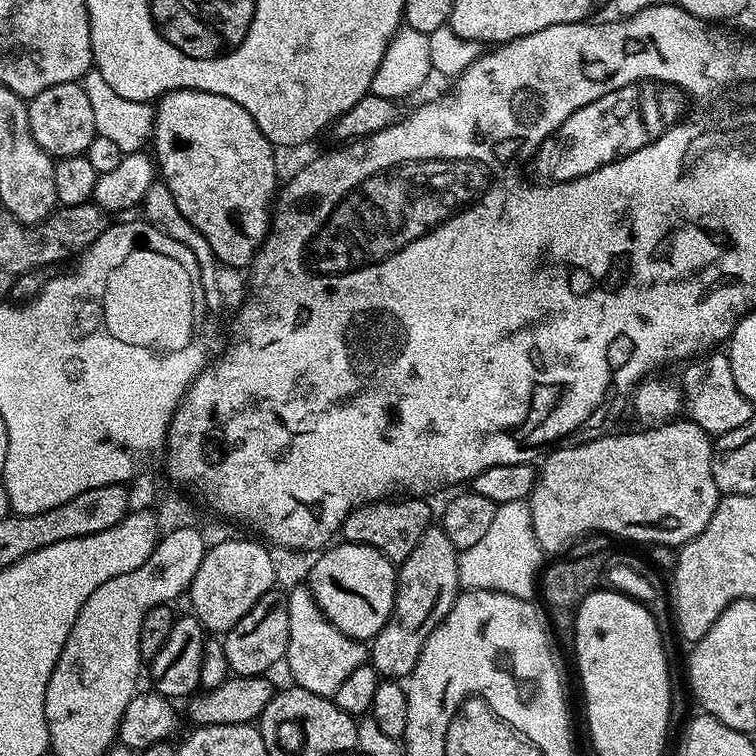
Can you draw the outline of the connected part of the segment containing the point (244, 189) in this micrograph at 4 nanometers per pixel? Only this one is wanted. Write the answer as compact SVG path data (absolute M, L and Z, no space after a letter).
M183 88L161 96L159 100L155 101L154 107L156 121L152 127L150 144L151 147L156 147L154 160L158 165L159 175L162 177L163 183L167 184L170 194L174 194L174 202L178 202L178 210L182 210L186 222L190 222L190 226L194 226L194 230L198 230L198 234L202 234L202 238L206 238L206 242L210 242L210 250L214 250L217 261L221 265L229 264L232 268L247 269L256 256L257 248L264 243L264 239L268 236L270 213L273 211L274 197L278 192L278 183L276 184L277 149L266 138L266 134L262 134L262 130L258 130L258 122L254 122L254 118L250 118L250 114L246 114L246 110L242 110L242 106L238 106L238 102L230 102L230 98L222 98L222 94L210 94L202 90Z

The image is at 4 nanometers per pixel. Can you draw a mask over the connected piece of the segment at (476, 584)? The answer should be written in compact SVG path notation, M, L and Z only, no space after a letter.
M525 499L497 504L486 535L474 546L463 549L459 557L458 578L461 589L494 590L510 594L514 598L532 600L535 592L536 595L538 592L538 581L542 576L546 553L540 548L538 538L534 534L531 503Z

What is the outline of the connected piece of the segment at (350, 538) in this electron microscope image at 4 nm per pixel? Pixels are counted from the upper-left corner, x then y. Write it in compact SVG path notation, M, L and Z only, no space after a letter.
M385 498L353 508L344 520L343 539L349 544L370 546L393 562L410 558L410 550L418 546L418 538L422 538L433 523L428 502L424 498Z

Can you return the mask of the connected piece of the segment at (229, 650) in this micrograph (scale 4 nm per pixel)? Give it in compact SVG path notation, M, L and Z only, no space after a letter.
M280 590L262 594L245 616L229 632L223 633L222 643L226 650L226 662L237 676L263 676L271 673L276 663L288 655L290 642L290 610L288 597Z

